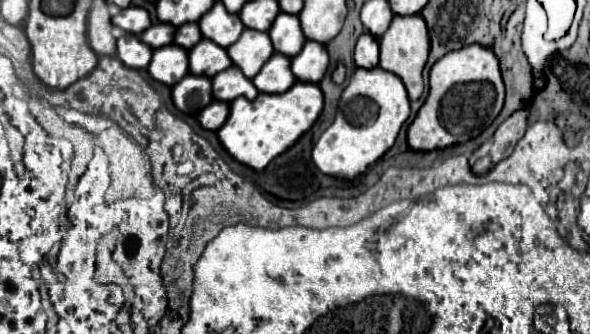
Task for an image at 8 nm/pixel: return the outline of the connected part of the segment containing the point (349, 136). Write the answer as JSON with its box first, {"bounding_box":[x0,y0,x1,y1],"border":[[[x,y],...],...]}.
{"bounding_box":[313,68,409,182],"border":[[[357,68],[341,94],[333,124],[313,146],[313,162],[323,174],[351,182],[395,144],[397,134],[407,118],[409,98],[401,78],[383,68]]]}

